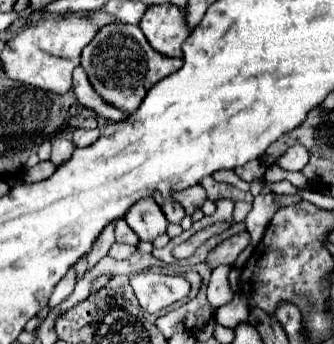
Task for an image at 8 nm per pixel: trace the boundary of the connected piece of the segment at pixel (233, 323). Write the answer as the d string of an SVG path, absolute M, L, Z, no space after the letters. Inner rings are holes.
M236 294L236 298L228 302L226 306L218 308L214 316L216 316L216 324L226 326L226 328L236 328L248 320L248 314L250 312L246 308L246 300L242 298L242 294Z

